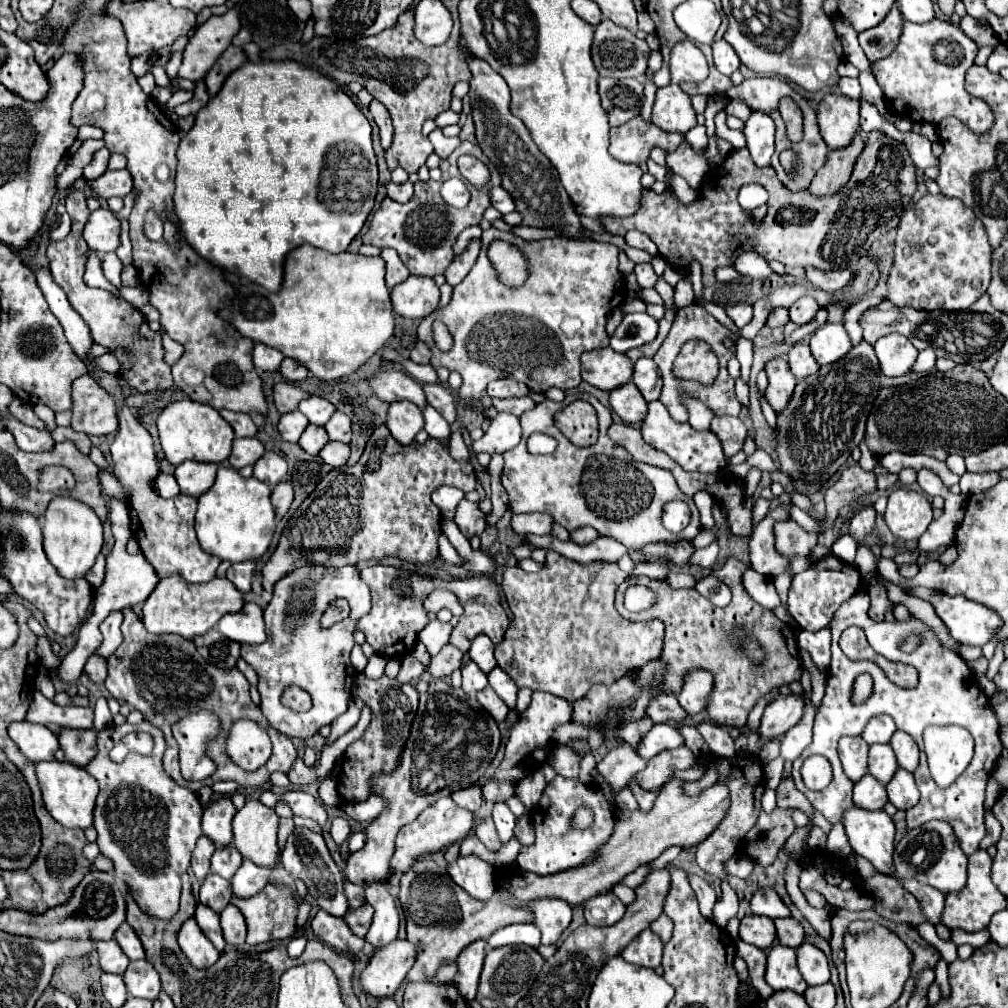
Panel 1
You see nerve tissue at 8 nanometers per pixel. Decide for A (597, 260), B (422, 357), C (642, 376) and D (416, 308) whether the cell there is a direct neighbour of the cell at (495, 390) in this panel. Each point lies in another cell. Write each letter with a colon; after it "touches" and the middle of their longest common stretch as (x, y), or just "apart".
A: touches (511, 379)
B: apart
C: apart
D: apart

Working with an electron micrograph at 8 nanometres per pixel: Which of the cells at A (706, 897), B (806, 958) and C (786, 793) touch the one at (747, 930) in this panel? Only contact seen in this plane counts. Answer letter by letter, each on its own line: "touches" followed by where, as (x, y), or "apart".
A: apart
B: apart
C: apart

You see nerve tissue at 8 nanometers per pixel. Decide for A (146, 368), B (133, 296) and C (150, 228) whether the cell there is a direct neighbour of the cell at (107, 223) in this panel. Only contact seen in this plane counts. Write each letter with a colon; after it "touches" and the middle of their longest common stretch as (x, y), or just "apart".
A: touches (83, 230)
B: apart
C: apart

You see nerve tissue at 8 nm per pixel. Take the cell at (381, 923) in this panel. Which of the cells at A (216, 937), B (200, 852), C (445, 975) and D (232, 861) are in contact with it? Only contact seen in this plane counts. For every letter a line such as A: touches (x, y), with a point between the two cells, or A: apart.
A: apart
B: apart
C: apart
D: apart

